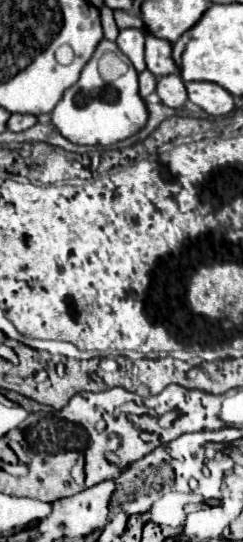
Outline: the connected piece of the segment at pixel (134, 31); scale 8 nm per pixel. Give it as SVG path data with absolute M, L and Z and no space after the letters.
M126 28L120 30L120 36L116 40L118 48L132 60L134 68L138 72L146 70L146 62L144 62L144 32L138 28Z

